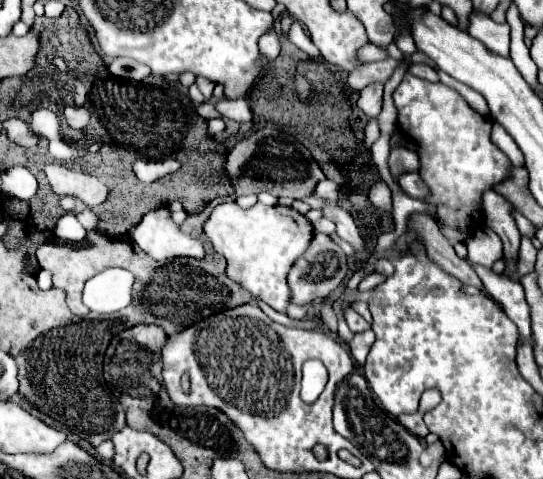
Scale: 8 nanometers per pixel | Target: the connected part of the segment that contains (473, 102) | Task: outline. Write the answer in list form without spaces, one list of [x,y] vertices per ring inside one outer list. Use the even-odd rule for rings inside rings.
[[[438,70],[438,74],[440,74],[440,82],[446,84],[446,86],[450,86],[450,88],[454,88],[456,92],[460,92],[460,94],[464,96],[464,100],[466,100],[472,108],[476,108],[476,112],[480,112],[480,114],[484,114],[484,116],[490,114],[488,104],[486,104],[484,96],[482,96],[480,92],[476,92],[476,90],[472,90],[470,86],[462,84],[462,82],[458,82],[458,80],[454,80],[454,78],[450,78],[450,76],[448,76],[446,72],[442,72],[442,70]]]

